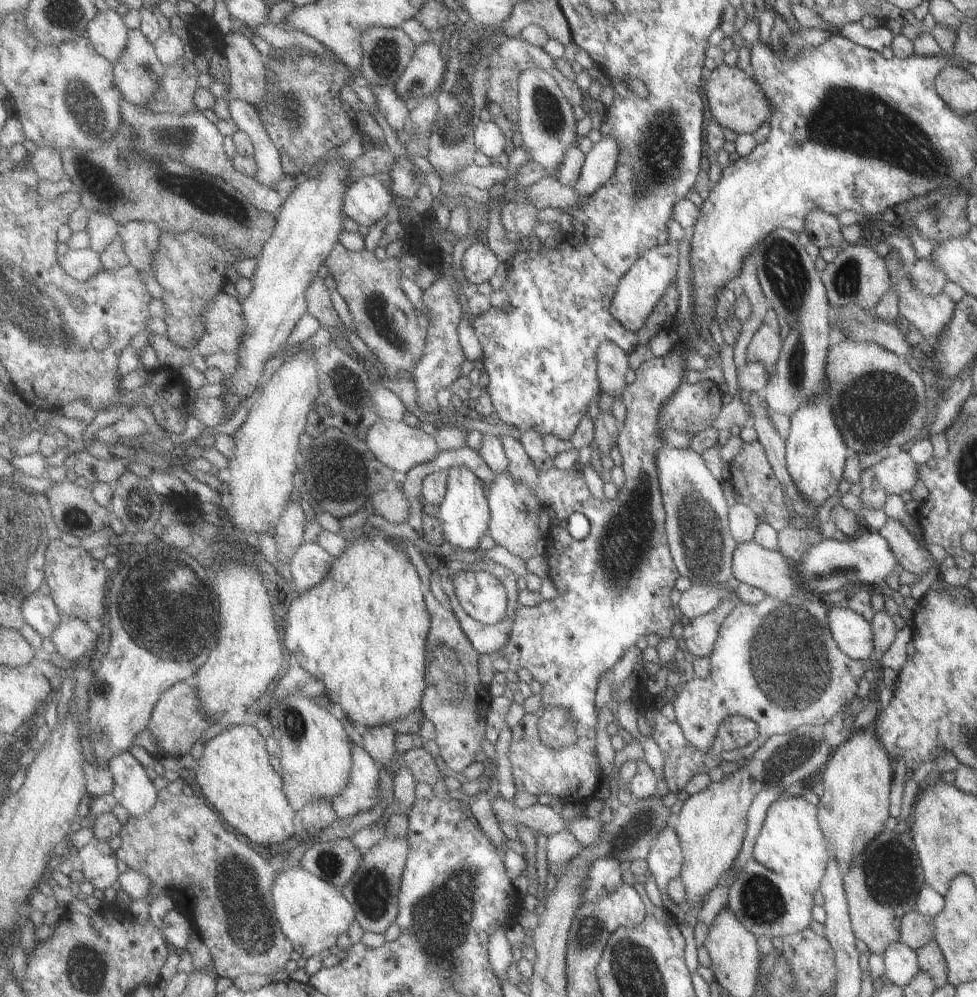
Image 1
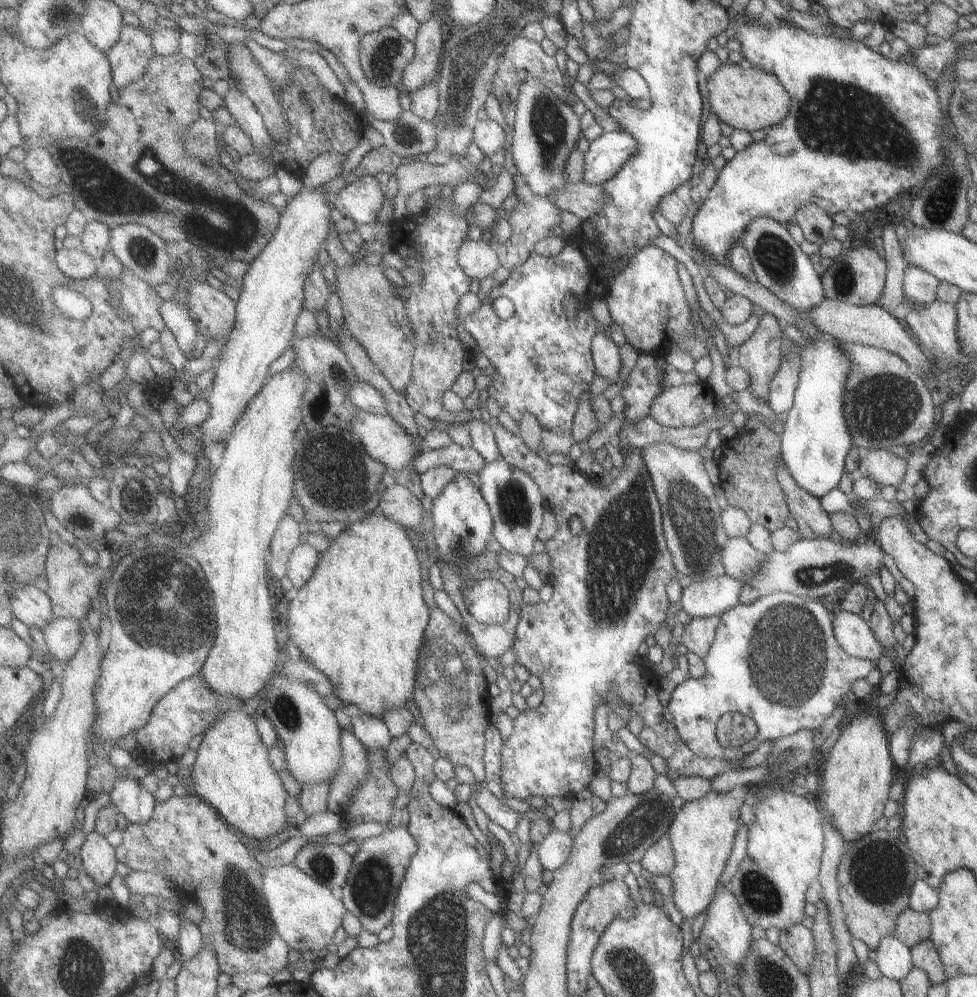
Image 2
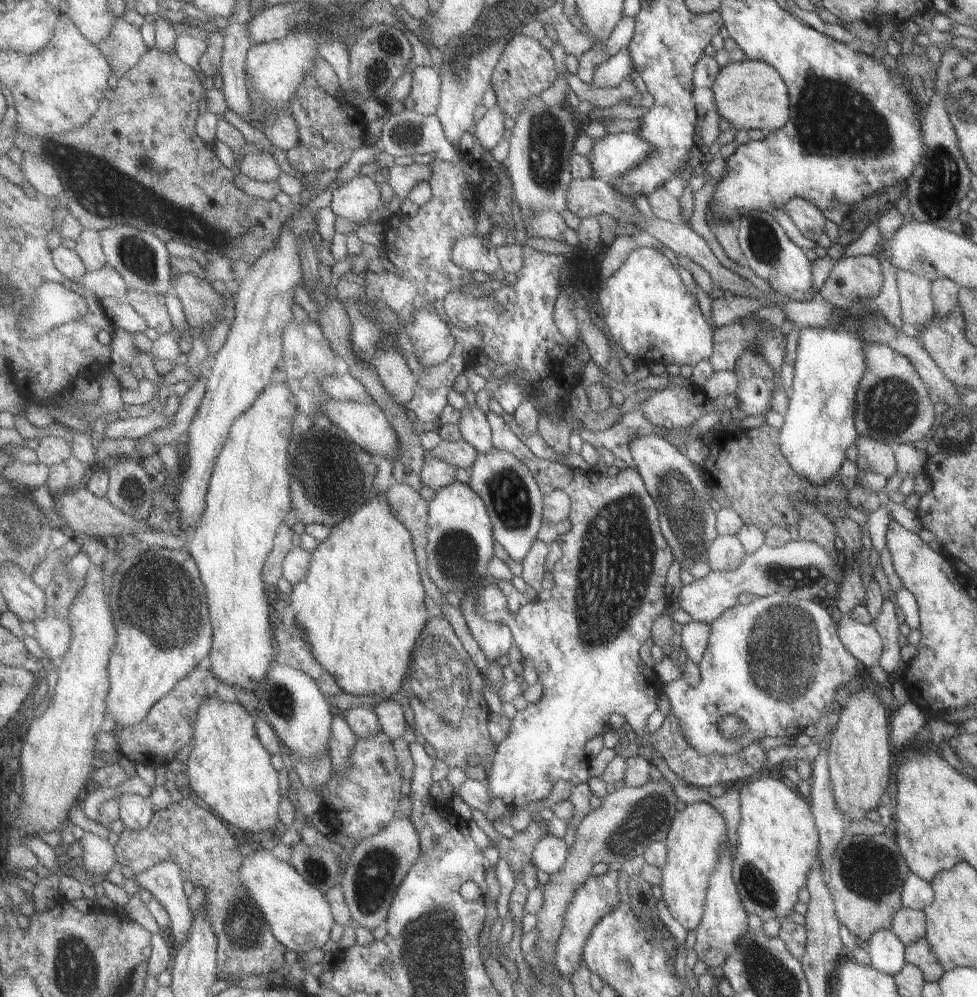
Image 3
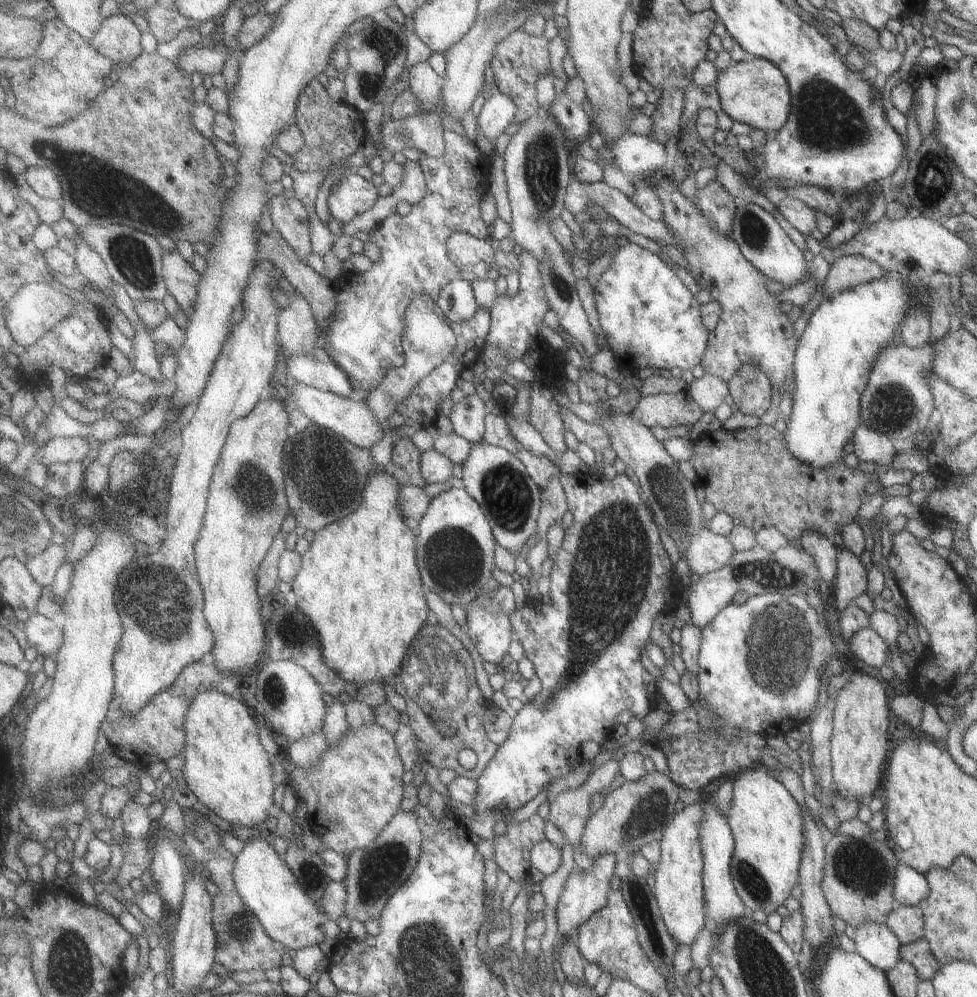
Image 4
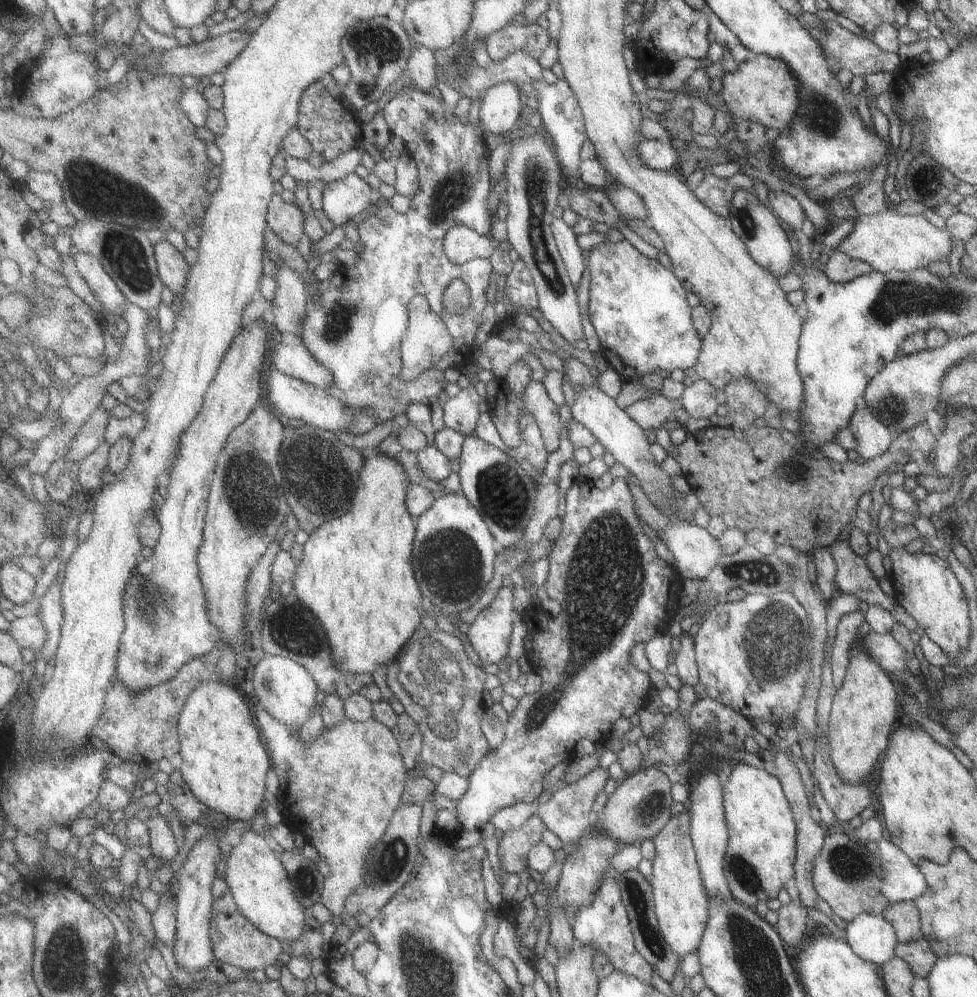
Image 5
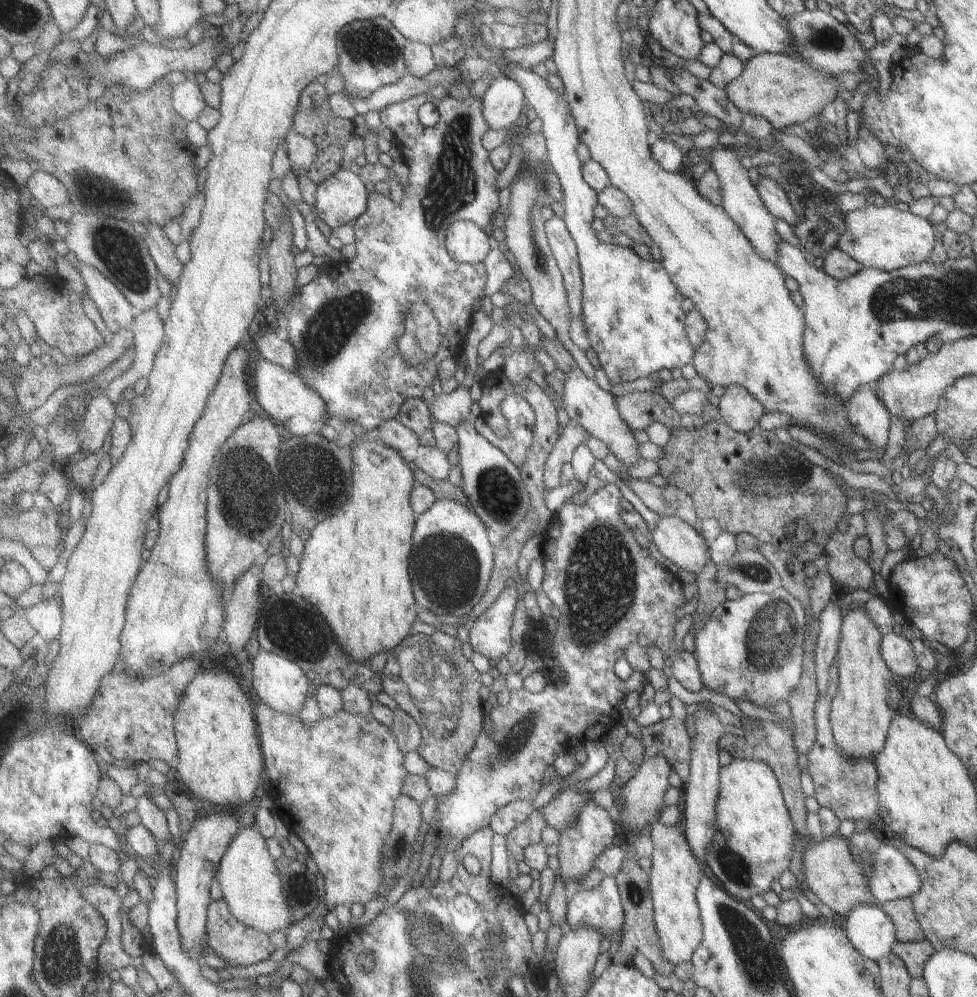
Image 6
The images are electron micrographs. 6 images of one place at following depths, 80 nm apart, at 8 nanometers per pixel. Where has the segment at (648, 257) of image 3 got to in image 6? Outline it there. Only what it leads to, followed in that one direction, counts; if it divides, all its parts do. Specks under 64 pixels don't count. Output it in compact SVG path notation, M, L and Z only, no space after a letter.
M517 64L508 65L505 74L515 79L523 88L529 104L542 121L542 132L548 145L547 160L554 168L564 188L564 221L569 229L570 235L577 243L580 265L582 268L582 314L591 348L598 357L601 368L606 373L611 384L622 382L633 382L637 378L648 377L658 370L675 370L685 368L692 364L697 349L690 341L686 328L688 313L683 310L683 296L680 289L673 282L672 276L667 272L661 261L645 260L639 254L633 252L631 247L623 247L613 243L603 243L597 240L597 234L591 226L595 218L595 204L599 193L593 190L582 175L582 162L577 156L577 148L581 144L581 133L575 117L572 113L569 101L563 96L547 79Z

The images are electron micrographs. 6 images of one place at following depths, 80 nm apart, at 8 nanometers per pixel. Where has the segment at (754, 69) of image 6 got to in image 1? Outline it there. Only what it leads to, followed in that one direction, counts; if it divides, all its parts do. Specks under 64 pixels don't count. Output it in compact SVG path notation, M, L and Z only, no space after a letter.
M723 63L718 66L708 78L704 86L708 107L713 118L723 127L735 132L735 134L751 134L763 122L767 122L770 106L762 93L760 85L753 82L749 75L737 67Z

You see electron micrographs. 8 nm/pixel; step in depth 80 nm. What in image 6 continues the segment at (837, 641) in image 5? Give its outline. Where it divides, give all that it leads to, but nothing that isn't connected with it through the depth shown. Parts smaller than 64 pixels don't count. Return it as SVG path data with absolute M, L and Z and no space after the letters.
M833 657L828 668L828 687L824 695L819 695L814 704L814 727L816 730L813 744L806 752L806 771L813 784L813 798L819 806L827 807L837 817L837 820L865 820L867 827L877 829L873 821L878 814L878 800L876 795L876 770L869 759L846 759L836 749L836 743L830 729L829 706L835 694L837 680L837 661Z

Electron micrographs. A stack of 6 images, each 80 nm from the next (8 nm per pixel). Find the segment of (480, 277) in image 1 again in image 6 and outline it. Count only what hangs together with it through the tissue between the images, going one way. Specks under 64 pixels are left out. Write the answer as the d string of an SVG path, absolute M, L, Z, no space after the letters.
M463 219L454 222L446 232L446 248L449 256L458 263L476 263L493 250L489 230L481 229L473 221Z

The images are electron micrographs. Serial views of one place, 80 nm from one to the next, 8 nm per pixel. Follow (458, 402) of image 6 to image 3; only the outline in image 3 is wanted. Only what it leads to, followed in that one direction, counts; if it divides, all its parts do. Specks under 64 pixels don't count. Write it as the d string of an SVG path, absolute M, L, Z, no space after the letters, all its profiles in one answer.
M469 402L461 410L459 430L463 439L469 442L478 452L491 452L494 450L491 426L487 413L483 412L475 403Z

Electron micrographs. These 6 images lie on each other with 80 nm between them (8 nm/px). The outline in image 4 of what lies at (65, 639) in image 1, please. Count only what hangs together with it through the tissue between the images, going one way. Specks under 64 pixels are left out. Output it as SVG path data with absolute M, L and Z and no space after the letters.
M35 614L24 623L23 633L31 647L39 654L57 655L63 646L63 625L60 620Z

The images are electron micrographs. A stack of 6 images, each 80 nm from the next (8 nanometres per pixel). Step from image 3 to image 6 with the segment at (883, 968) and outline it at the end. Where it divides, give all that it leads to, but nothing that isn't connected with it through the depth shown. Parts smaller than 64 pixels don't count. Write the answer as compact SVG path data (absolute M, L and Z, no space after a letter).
M856 904L845 915L842 931L851 946L873 962L888 955L896 941L893 923L883 912L881 904Z

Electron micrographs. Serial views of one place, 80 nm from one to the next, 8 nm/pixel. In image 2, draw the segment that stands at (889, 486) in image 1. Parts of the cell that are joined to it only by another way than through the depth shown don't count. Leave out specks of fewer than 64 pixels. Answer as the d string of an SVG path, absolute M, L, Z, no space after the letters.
M886 449L863 450L855 476L871 478L879 488L894 486L896 490L903 488L903 476L907 461L891 454Z

